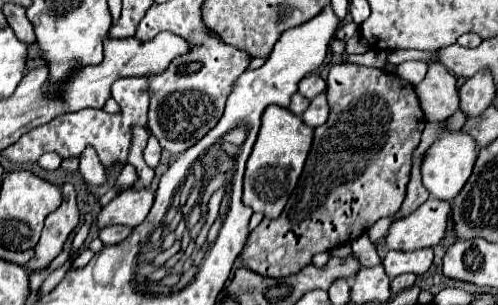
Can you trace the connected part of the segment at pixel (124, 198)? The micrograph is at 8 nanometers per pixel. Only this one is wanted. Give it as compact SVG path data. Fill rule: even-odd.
M150 188L126 190L100 210L96 218L98 226L104 228L110 224L126 224L130 228L136 228L148 216L152 204L154 204L154 192Z

